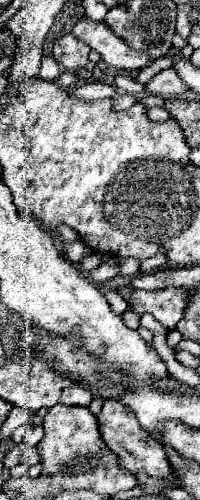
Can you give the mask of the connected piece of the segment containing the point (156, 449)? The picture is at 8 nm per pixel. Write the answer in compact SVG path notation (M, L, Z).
M104 401L102 411L96 415L96 419L98 419L98 427L100 427L104 443L108 445L108 449L112 453L118 455L118 463L120 463L122 471L128 471L128 473L144 471L150 477L168 477L170 475L170 463L166 459L164 447L156 439L152 439L140 427L140 423L136 423L136 417L132 415L132 411L128 411L128 407L122 407L120 401Z

